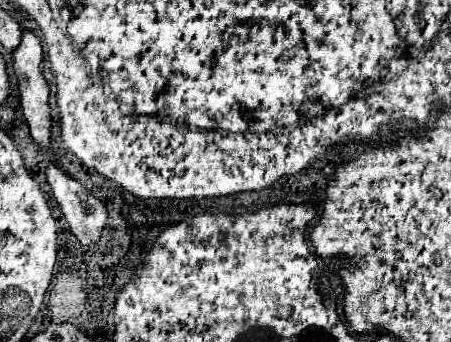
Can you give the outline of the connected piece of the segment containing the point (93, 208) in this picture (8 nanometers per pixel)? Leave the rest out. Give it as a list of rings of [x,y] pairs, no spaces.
[[[54,163],[46,167],[46,181],[52,187],[66,221],[70,223],[70,231],[82,245],[96,243],[106,225],[106,207],[102,201],[98,201],[94,195],[88,199],[88,189]]]

